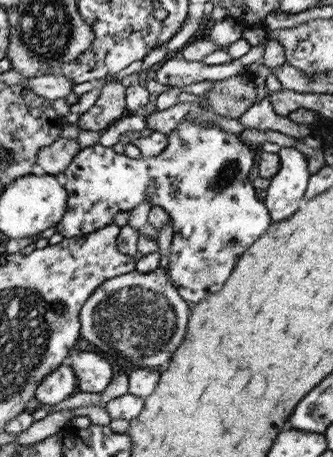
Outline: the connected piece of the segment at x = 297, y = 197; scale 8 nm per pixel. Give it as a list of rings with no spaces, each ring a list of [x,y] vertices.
[[[281,148],[279,172],[271,179],[264,204],[272,222],[289,218],[303,206],[311,174],[304,153],[292,148]]]

